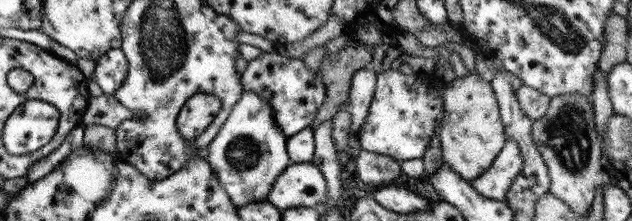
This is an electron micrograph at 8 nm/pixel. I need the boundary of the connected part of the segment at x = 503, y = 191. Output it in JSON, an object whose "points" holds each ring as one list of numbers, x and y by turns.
{"points":[[506,138,505,145,481,178,471,182,477,194,489,199,504,201,511,183,521,174,523,156,517,142]]}

